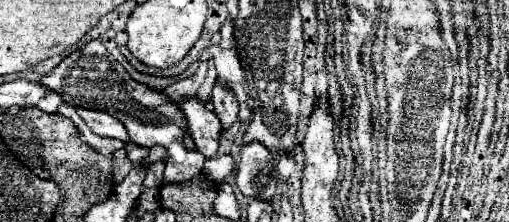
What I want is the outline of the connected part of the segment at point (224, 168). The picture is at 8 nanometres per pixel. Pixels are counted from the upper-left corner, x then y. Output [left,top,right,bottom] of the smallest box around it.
[203,155,235,179]

